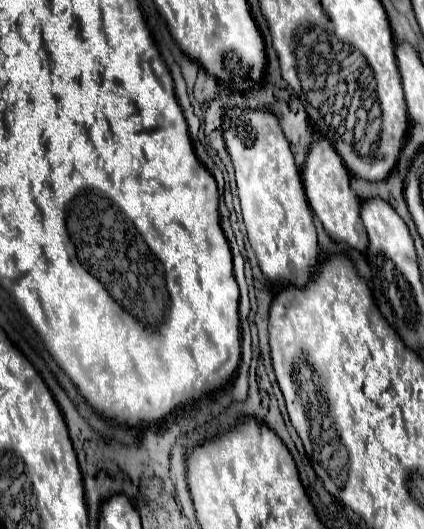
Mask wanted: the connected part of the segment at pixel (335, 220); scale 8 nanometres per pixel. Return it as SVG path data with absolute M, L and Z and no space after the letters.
M314 134L314 140L310 144L308 158L306 158L306 164L302 170L302 178L304 178L304 190L306 190L308 204L314 210L314 214L318 216L318 220L322 222L328 236L336 242L346 242L348 246L352 246L360 252L366 252L368 236L362 230L360 200L350 188L350 174L348 174L344 162L340 160L336 148L332 148L332 144L320 134Z

